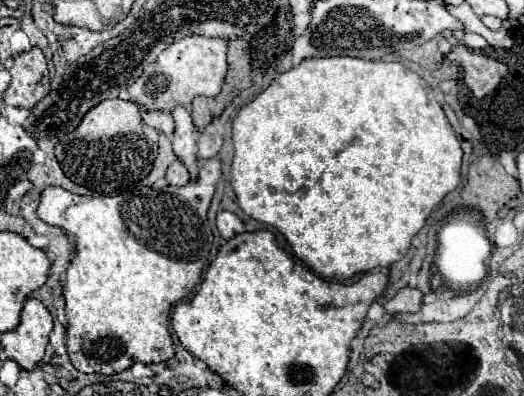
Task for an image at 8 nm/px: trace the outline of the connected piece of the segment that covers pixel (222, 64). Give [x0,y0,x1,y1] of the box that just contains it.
[127,35,229,111]

